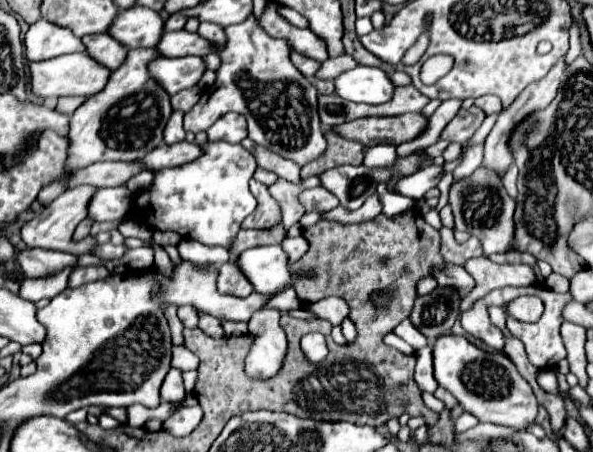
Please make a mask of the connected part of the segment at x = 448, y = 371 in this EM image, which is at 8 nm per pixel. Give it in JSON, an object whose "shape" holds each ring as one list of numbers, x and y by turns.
{"shape":[[442,335,434,341,434,375,436,381,480,421,524,429,536,419,538,405,534,391,504,353,478,349,462,335]]}

